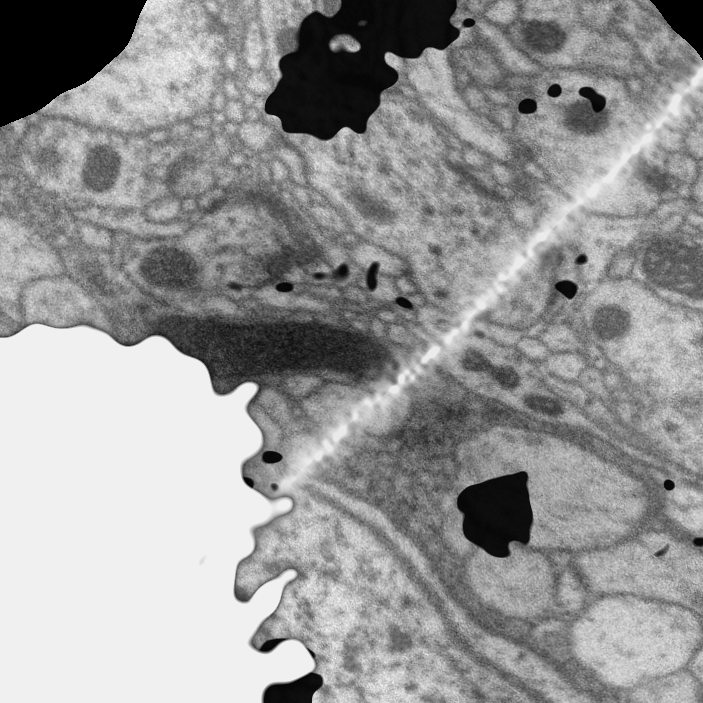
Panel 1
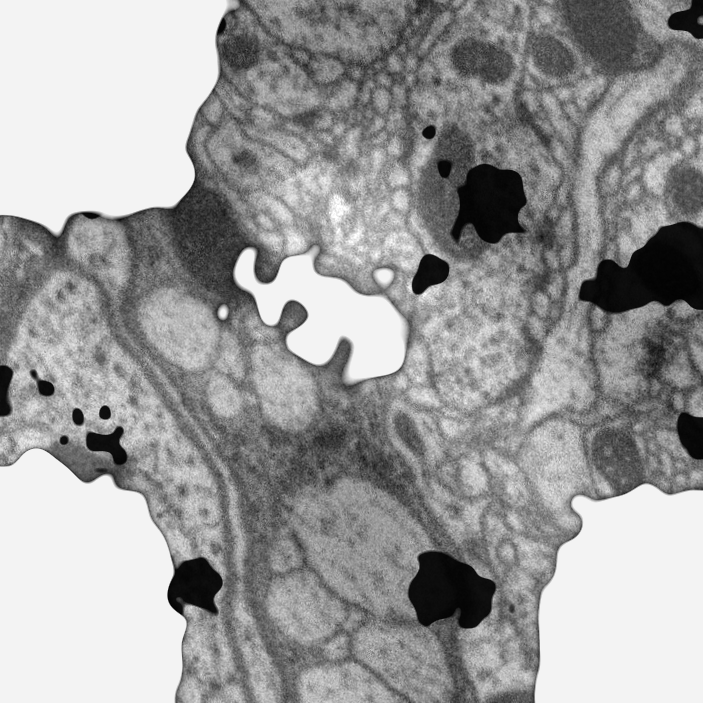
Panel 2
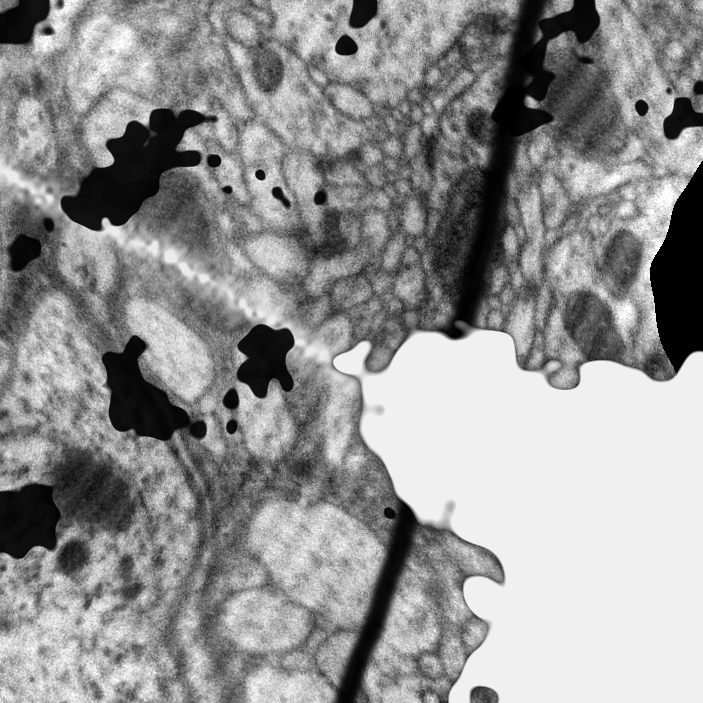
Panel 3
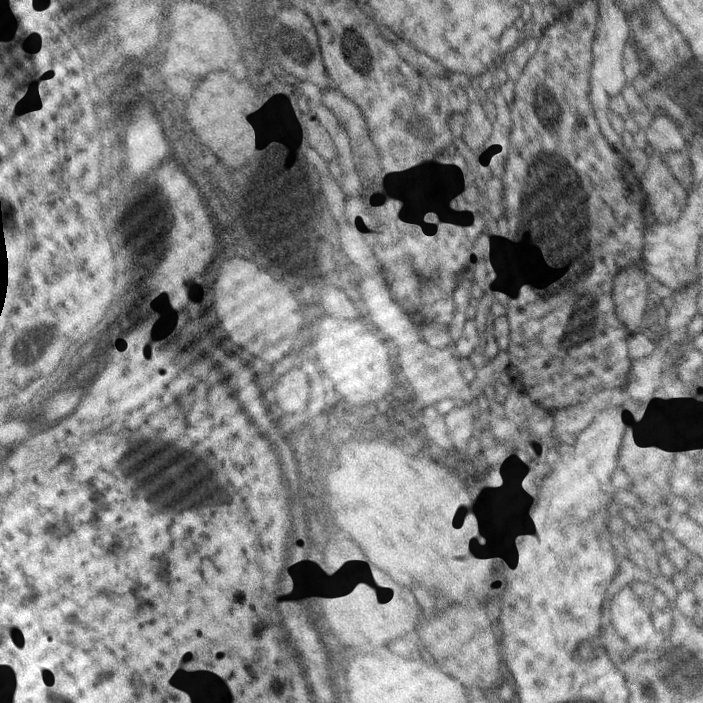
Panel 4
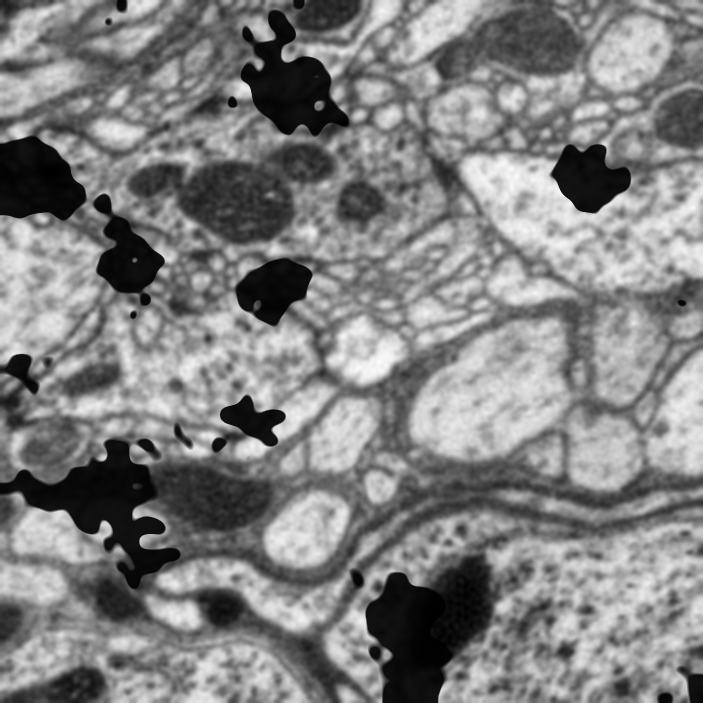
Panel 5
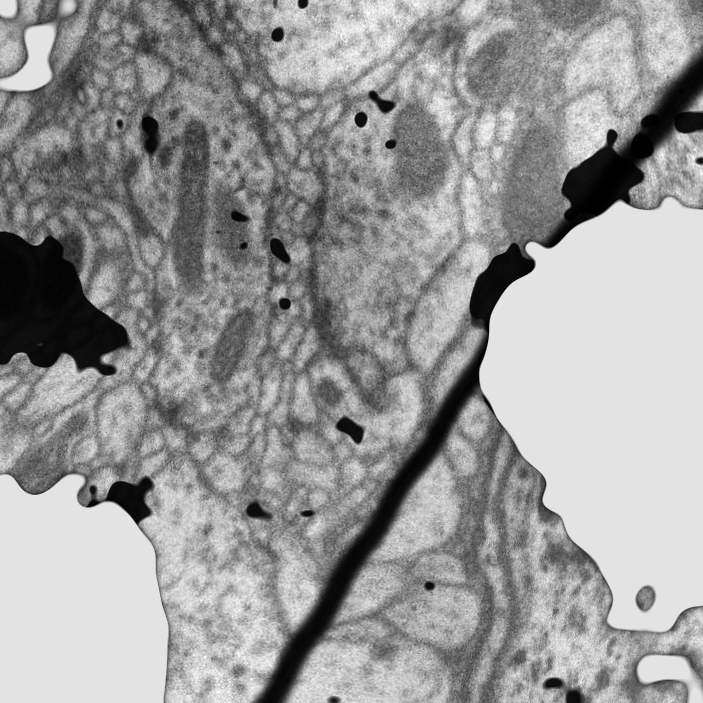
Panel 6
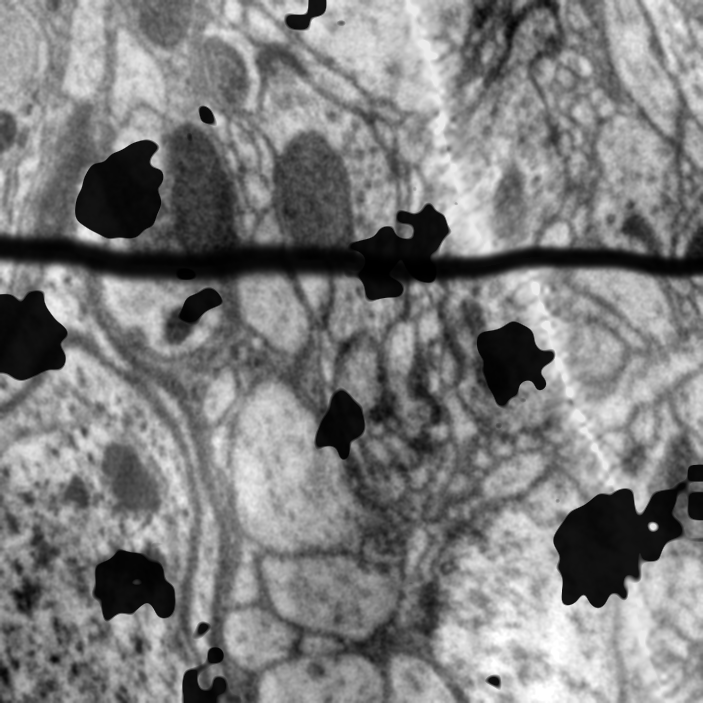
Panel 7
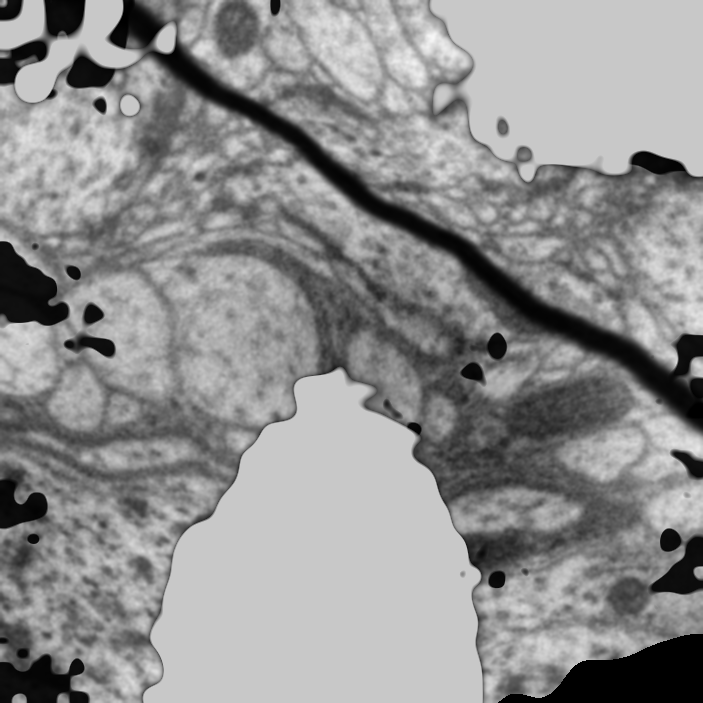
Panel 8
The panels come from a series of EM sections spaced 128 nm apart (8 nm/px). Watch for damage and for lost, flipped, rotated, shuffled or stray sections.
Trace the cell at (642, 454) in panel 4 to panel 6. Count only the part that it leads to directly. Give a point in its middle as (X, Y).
(121, 413)

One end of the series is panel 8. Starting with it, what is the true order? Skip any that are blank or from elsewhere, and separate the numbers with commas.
8, 7, 6, 5, 4, 3, 2, 1

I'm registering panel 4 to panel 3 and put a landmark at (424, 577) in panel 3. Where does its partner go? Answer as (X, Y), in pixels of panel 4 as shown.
(577, 554)

